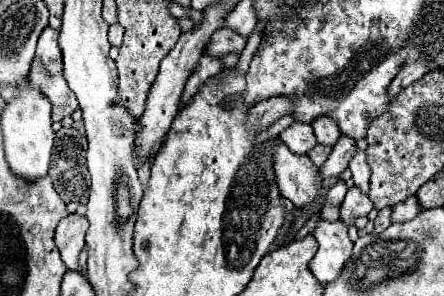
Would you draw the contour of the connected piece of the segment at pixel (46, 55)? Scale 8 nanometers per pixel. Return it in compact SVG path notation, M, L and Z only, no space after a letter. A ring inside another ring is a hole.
M46 27L38 39L36 57L30 67L30 81L52 101L52 119L62 121L78 107L62 73L62 53L58 47L58 31Z

